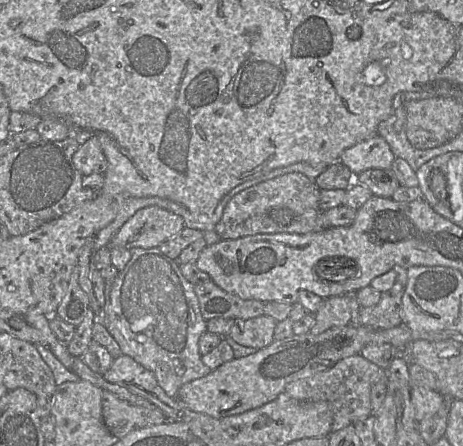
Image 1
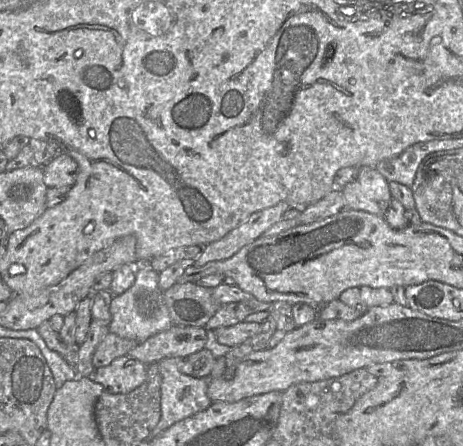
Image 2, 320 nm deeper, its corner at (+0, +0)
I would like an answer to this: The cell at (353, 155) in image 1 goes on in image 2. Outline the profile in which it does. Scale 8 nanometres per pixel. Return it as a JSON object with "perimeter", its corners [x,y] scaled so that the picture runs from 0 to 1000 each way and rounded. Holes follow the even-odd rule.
{"perimeter":[[[780,374],[771,399],[739,422],[745,469],[829,484],[847,446],[840,408],[806,374]]]}

